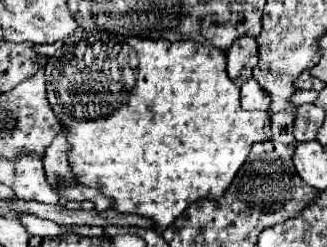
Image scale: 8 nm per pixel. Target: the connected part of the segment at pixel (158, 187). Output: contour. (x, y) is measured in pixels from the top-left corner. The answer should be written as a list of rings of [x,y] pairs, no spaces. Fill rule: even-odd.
[[[80,27],[64,41],[64,47],[58,49],[46,63],[46,79],[48,79],[48,101],[56,113],[56,117],[66,127],[66,141],[70,143],[68,151],[68,163],[72,167],[72,173],[76,175],[78,183],[84,183],[88,187],[98,187],[108,199],[112,199],[112,209],[118,213],[134,213],[140,217],[146,217],[154,221],[156,231],[164,231],[168,225],[172,225],[186,207],[200,199],[218,199],[224,195],[228,185],[232,183],[234,175],[246,161],[250,149],[258,141],[266,141],[270,131],[270,115],[268,111],[244,111],[240,107],[240,89],[228,79],[226,75],[226,53],[200,45],[200,43],[188,43],[188,41],[150,41],[150,39],[138,39],[138,37],[122,37],[112,35],[108,31],[82,31]]]

